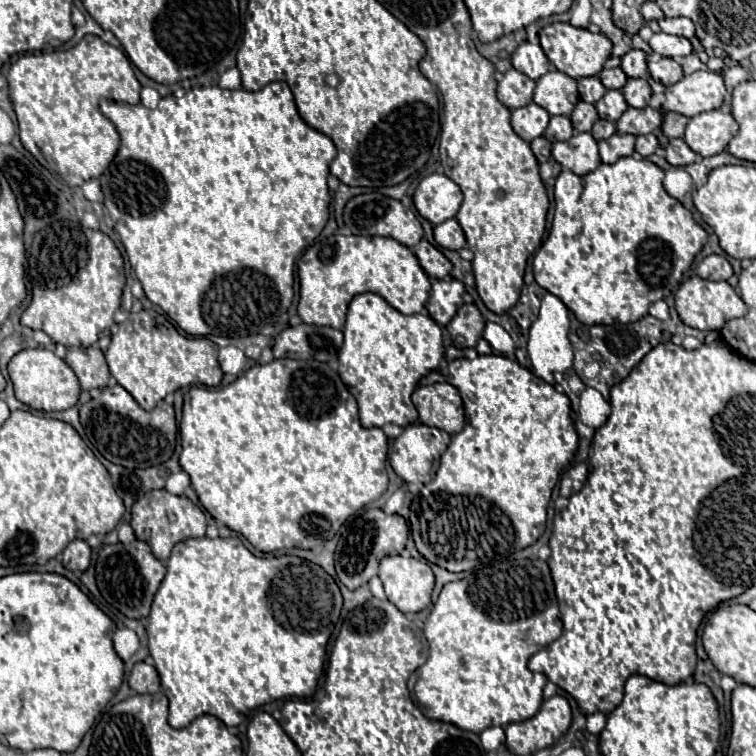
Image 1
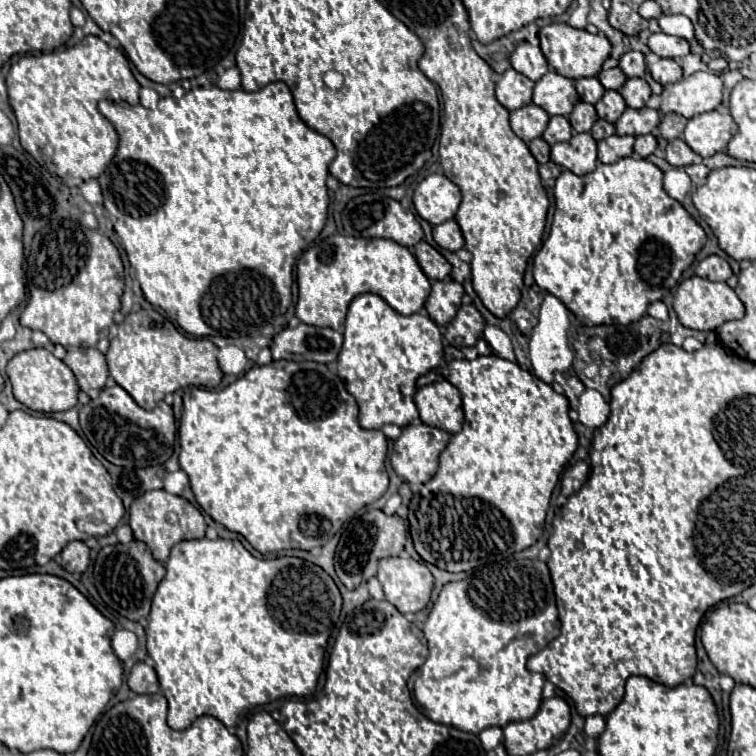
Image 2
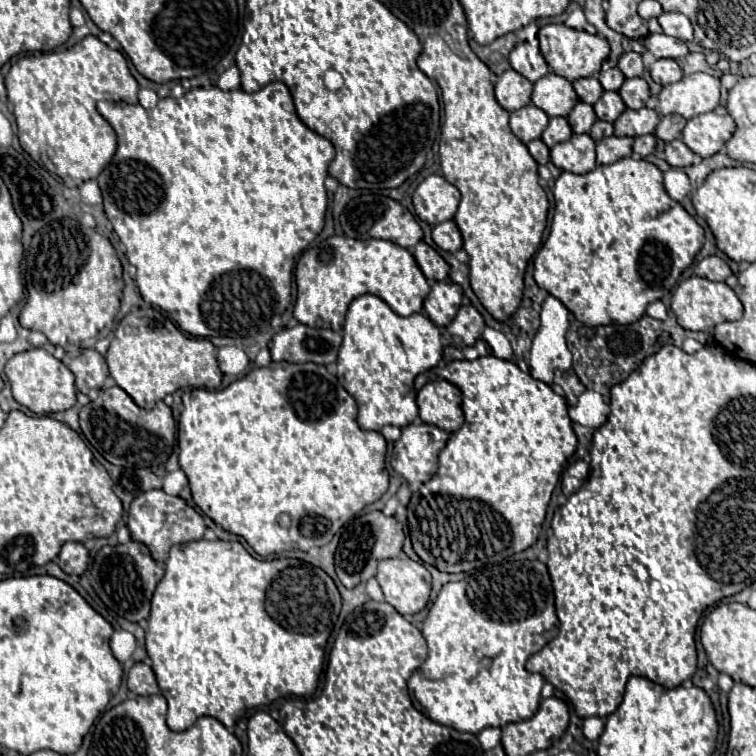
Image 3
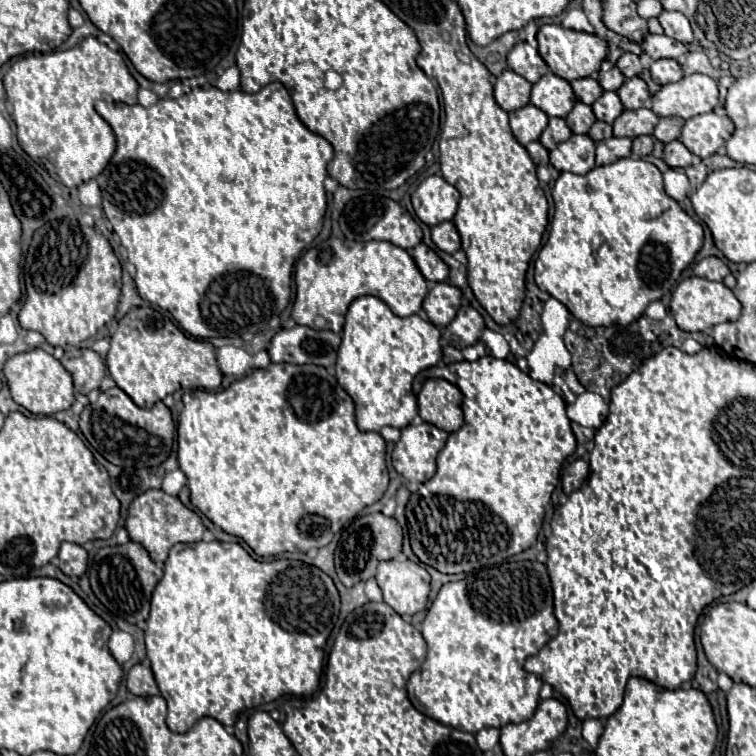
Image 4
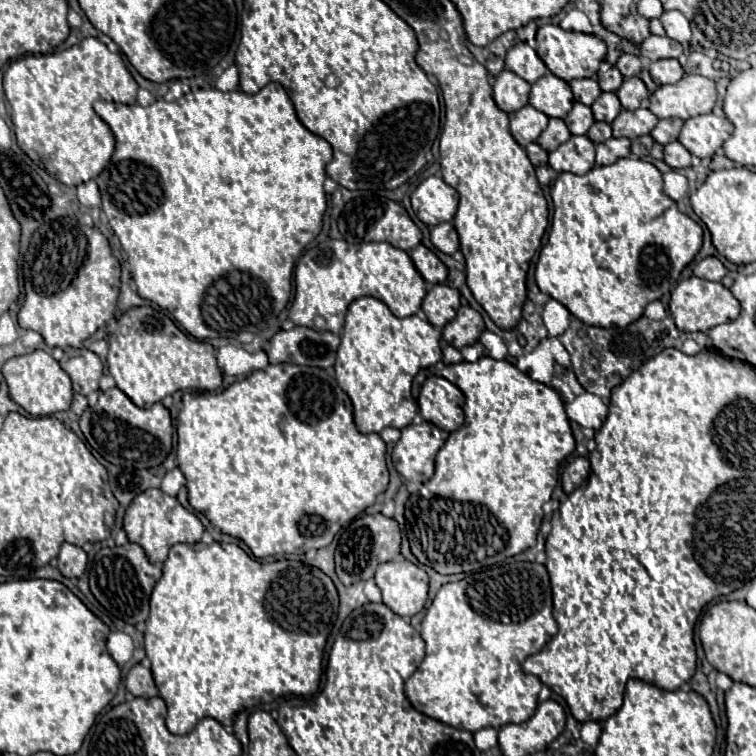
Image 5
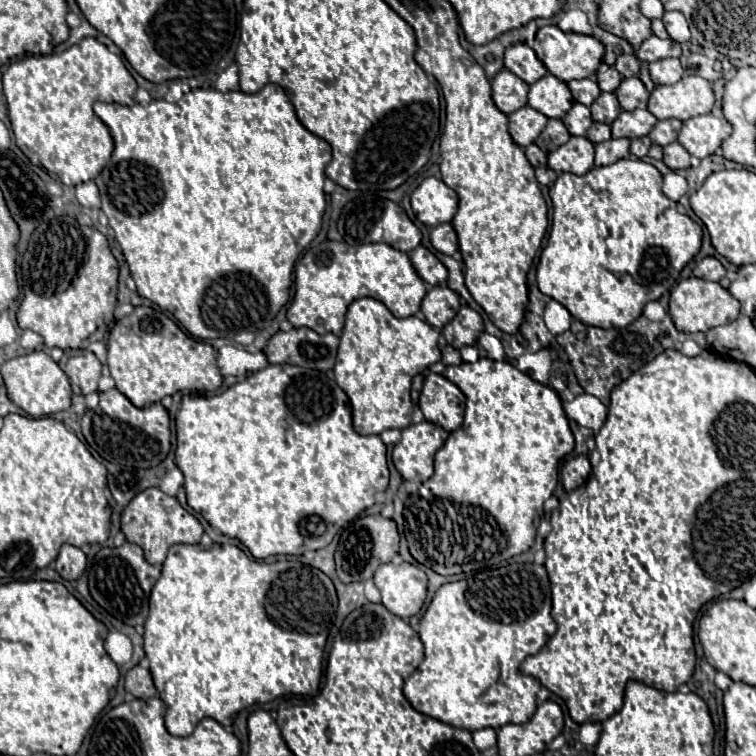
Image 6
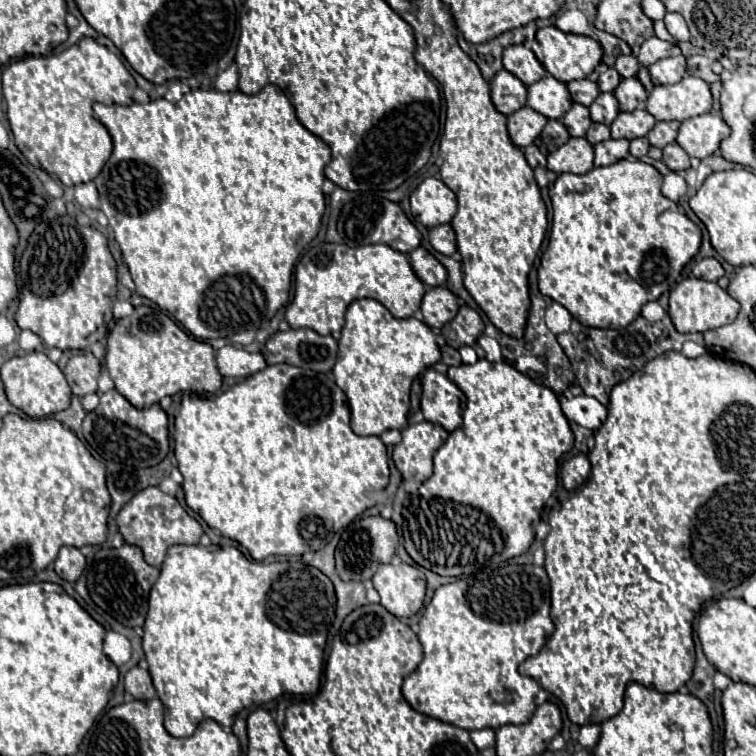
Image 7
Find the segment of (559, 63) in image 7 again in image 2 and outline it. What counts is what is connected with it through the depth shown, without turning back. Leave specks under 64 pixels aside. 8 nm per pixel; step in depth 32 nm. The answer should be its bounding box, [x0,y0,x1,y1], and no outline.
[538,24,610,80]

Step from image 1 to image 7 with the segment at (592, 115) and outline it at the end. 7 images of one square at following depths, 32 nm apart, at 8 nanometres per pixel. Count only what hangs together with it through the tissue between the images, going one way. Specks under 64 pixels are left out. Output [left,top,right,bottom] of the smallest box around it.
[562,104,592,136]

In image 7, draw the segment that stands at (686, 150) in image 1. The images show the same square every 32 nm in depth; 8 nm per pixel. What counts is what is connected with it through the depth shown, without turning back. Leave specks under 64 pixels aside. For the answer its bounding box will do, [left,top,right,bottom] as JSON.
[662,142,690,172]

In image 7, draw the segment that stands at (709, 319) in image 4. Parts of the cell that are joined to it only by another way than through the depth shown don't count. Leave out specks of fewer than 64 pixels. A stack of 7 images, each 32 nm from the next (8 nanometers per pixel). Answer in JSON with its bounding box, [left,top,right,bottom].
[670,278,740,334]

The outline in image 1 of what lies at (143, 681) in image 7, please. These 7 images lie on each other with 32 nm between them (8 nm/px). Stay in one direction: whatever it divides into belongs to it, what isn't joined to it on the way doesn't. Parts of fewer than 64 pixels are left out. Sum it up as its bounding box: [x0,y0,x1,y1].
[128,662,160,694]

